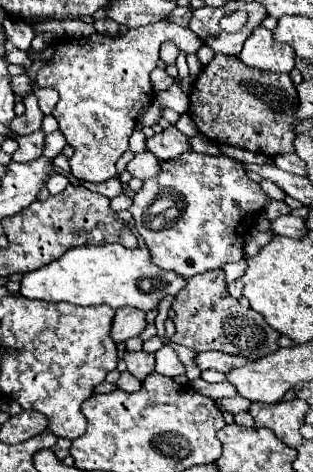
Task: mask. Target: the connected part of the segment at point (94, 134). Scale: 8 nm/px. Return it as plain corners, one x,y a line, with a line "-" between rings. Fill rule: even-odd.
168,20
132,28
124,36
94,32
86,38
54,42
54,54
38,70
36,86
54,88
60,94
52,116
58,120
66,142
74,148
70,168
76,178
104,182
118,174
116,160
128,150
128,138
136,128
140,110
154,98
150,72
156,68
160,44
166,40
172,40
186,54
196,54
202,46
202,40
190,28

